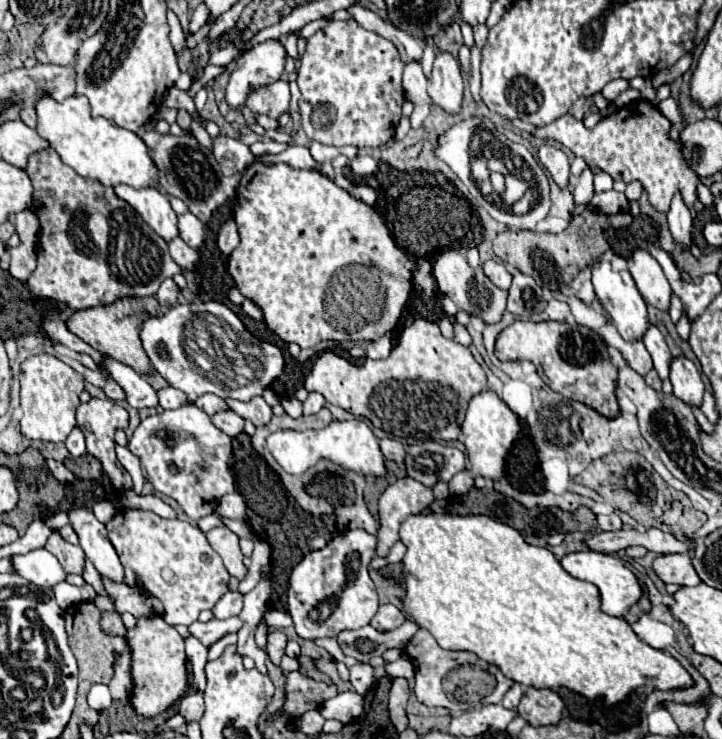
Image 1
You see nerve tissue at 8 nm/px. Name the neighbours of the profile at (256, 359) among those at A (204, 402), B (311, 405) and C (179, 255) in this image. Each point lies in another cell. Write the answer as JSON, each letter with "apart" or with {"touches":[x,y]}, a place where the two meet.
{"A":{"touches":[211,393]},"B":"apart","C":"apart"}

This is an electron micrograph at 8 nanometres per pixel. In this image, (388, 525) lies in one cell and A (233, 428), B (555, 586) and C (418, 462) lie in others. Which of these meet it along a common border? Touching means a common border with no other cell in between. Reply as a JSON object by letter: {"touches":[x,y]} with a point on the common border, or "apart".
{"A":"apart","B":{"touches":[404,519]},"C":{"touches":[419,482]}}

